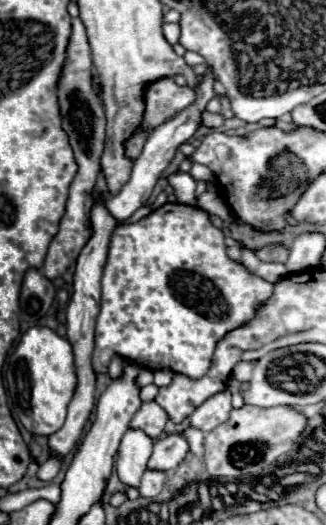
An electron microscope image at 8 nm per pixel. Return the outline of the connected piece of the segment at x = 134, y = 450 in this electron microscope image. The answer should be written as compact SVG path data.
M128 430L122 436L116 454L116 472L124 486L138 486L146 472L146 462L152 454L154 442L142 430Z

